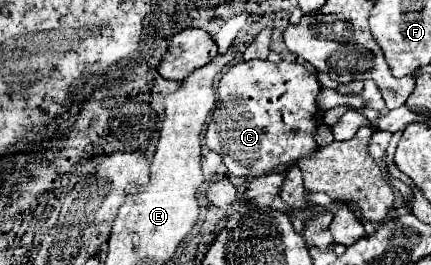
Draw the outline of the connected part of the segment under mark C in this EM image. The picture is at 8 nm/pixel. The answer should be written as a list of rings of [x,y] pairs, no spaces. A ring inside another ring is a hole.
[[[242,61],[230,67],[218,81],[218,87],[216,87],[218,101],[212,113],[212,121],[206,129],[204,141],[208,149],[214,149],[222,155],[224,165],[236,177],[246,177],[246,179],[260,177],[260,175],[280,171],[288,165],[294,165],[298,159],[310,157],[318,149],[314,141],[314,133],[318,127],[318,123],[314,121],[314,115],[318,113],[318,107],[316,107],[318,91],[320,91],[318,77],[300,63]]]

